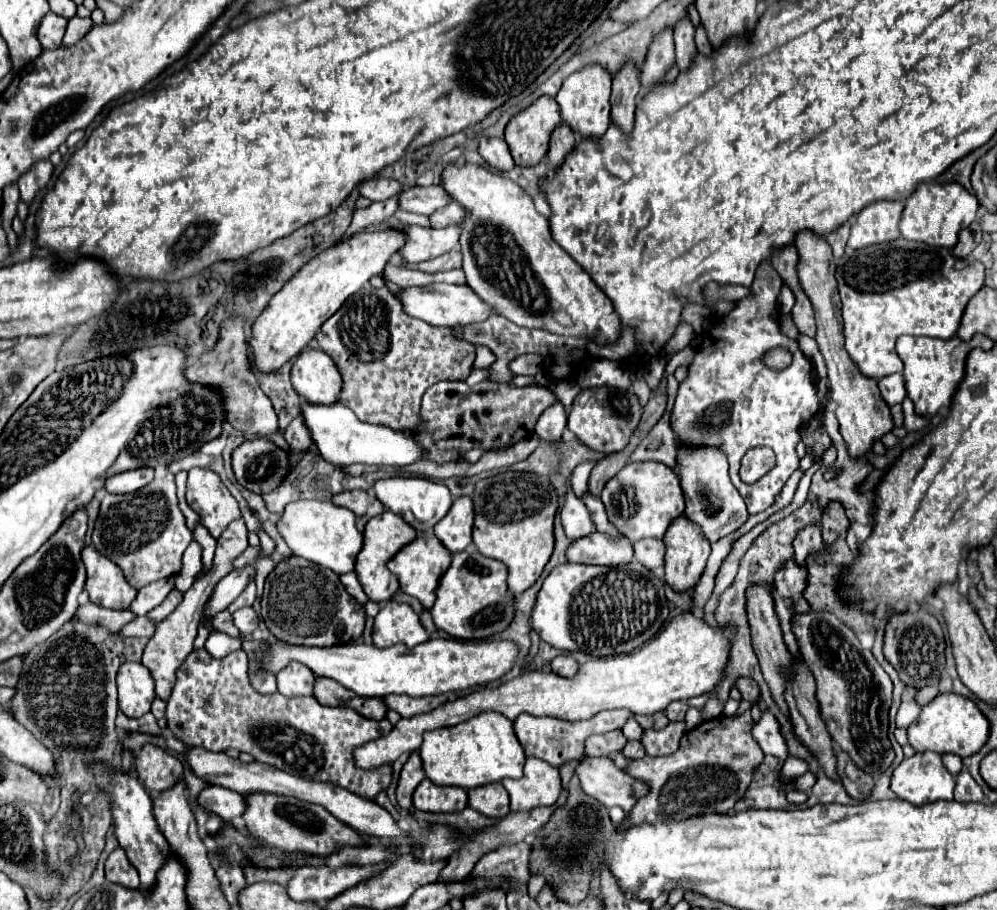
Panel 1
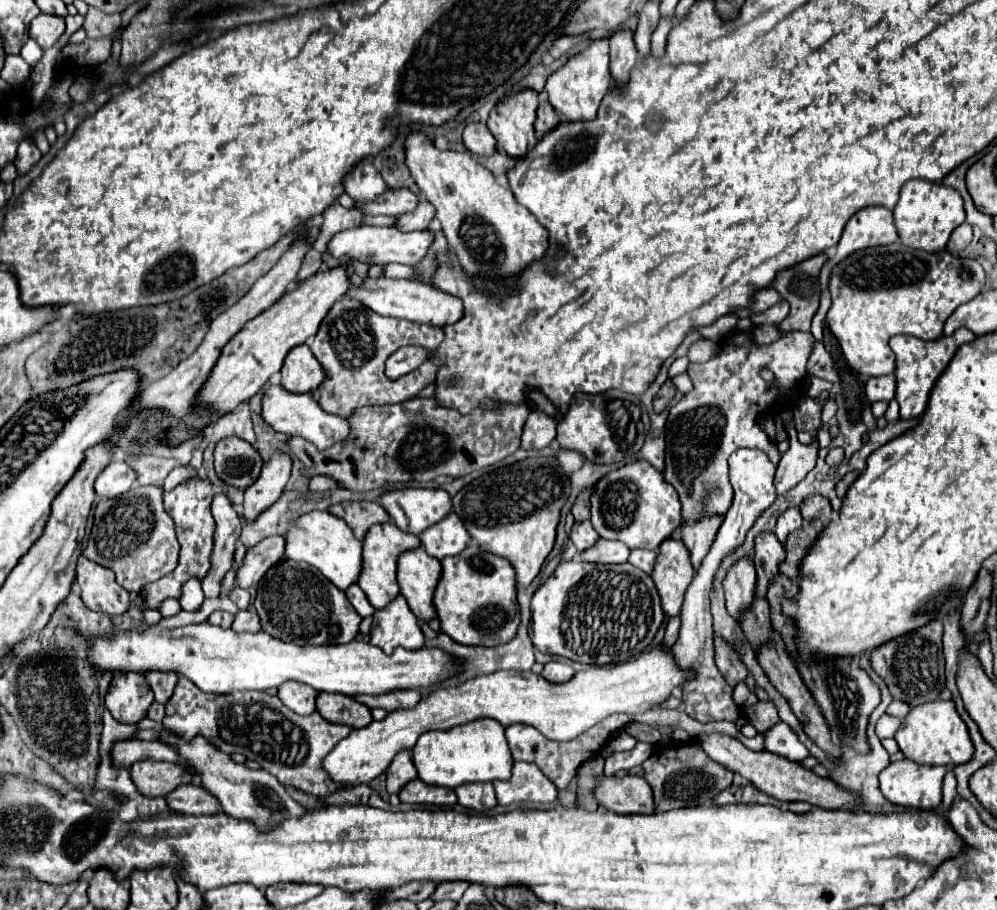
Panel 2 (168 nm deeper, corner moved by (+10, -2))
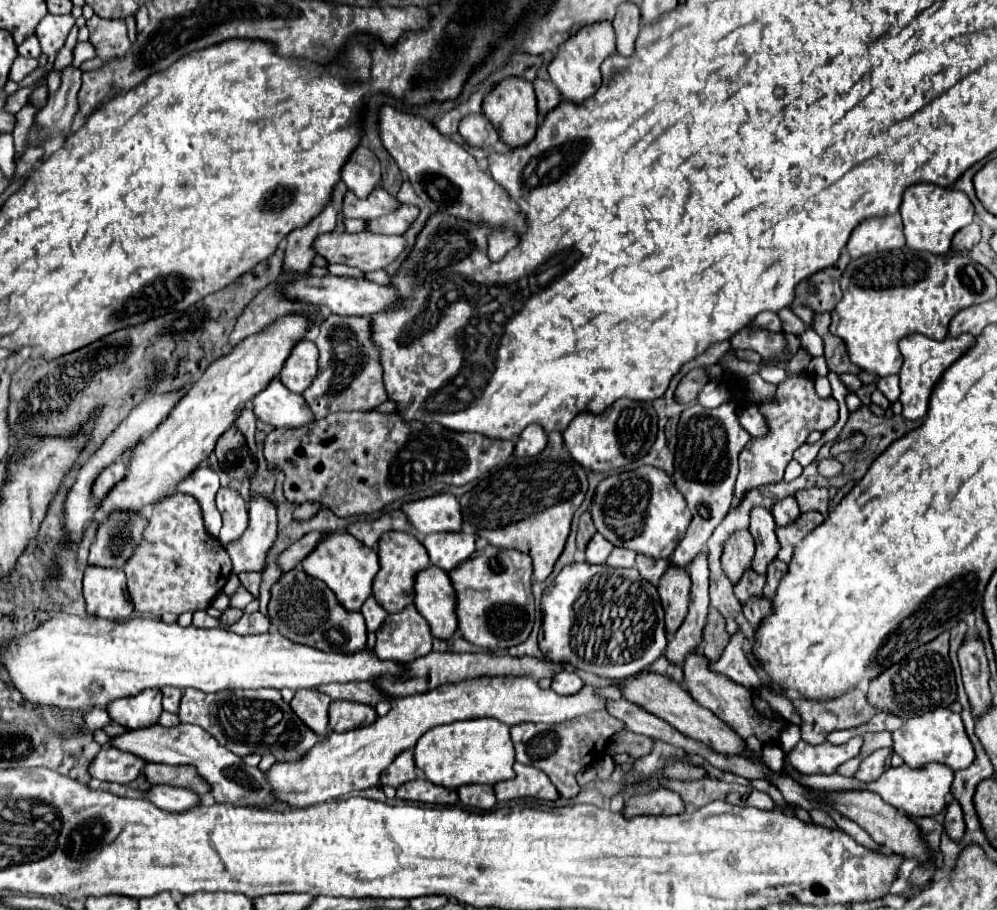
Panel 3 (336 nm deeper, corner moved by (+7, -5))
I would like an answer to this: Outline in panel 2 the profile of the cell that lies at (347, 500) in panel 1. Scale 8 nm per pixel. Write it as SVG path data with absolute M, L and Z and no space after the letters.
M341 502L341 504L333 504L329 508L331 514L343 518L349 528L353 530L355 538L363 540L363 536L367 534L367 530L373 524L383 524L389 522L389 514L385 512L385 508L377 502Z

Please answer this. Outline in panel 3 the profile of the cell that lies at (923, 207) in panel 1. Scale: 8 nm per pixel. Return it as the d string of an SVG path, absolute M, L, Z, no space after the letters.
M916 183L904 191L900 215L904 221L904 235L906 235L908 247L944 255L950 249L954 233L972 223L974 205L970 203L968 195L964 195L958 189L952 189L952 187L944 189L934 183Z

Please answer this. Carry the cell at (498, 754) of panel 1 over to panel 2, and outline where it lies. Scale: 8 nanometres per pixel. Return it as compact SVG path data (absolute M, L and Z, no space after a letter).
M479 718L449 730L433 730L419 736L413 752L413 762L419 778L431 786L457 788L467 782L509 780L513 758L505 740L505 728L491 718Z

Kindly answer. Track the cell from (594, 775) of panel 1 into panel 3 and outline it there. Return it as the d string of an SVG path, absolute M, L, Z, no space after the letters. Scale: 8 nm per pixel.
M658 787L640 797L630 797L624 807L626 817L638 815L680 815L684 813L684 801L678 793Z

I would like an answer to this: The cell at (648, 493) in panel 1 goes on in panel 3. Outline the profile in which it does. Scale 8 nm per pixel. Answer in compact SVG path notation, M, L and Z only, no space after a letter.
M650 465L606 477L596 489L590 513L598 533L612 541L612 545L626 547L654 559L668 559L672 555L676 545L684 539L692 519L690 509L674 487L670 475Z

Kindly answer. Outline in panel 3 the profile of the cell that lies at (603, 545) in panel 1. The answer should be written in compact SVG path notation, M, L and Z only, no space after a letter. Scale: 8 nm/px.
M616 547L608 557L608 565L610 567L634 567L634 557L636 557L634 551Z

